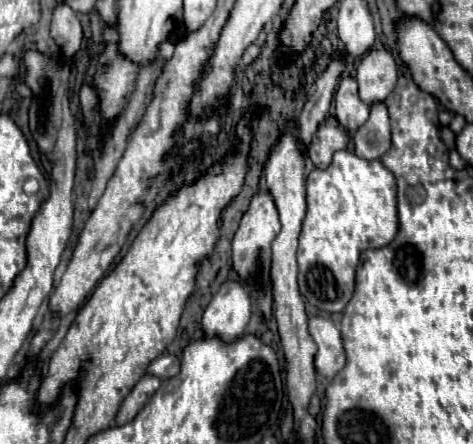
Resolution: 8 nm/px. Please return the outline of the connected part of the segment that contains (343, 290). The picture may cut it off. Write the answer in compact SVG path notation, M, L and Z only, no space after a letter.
M339 150L329 168L315 168L307 176L307 214L303 220L297 264L299 264L299 290L307 302L329 314L343 312L353 296L355 268L359 254L367 248L381 248L397 234L397 184L393 174L379 160L363 160L349 150Z

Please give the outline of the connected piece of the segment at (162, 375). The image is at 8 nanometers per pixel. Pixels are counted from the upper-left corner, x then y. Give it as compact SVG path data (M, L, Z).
M161 354L157 360L153 360L153 362L149 364L147 372L149 372L151 376L157 376L159 380L173 378L173 376L177 376L177 372L179 372L179 360L177 360L177 356Z

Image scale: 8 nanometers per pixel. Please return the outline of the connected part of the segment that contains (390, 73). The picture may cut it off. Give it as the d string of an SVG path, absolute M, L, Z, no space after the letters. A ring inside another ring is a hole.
M371 50L361 58L355 76L359 84L359 98L365 104L383 102L397 82L397 64L389 50Z

